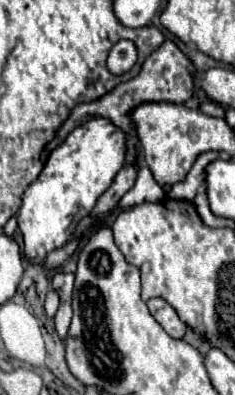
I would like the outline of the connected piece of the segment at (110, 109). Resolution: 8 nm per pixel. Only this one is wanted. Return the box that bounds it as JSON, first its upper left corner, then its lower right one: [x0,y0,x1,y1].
[41,39,193,163]

